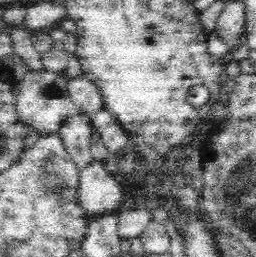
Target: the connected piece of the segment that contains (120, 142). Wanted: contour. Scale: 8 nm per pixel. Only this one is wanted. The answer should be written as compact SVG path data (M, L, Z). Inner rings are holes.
M101 107L90 116L90 120L92 127L99 130L101 141L105 144L108 153L115 156L121 151L126 153L131 150L128 134L121 127L118 118L110 111Z

